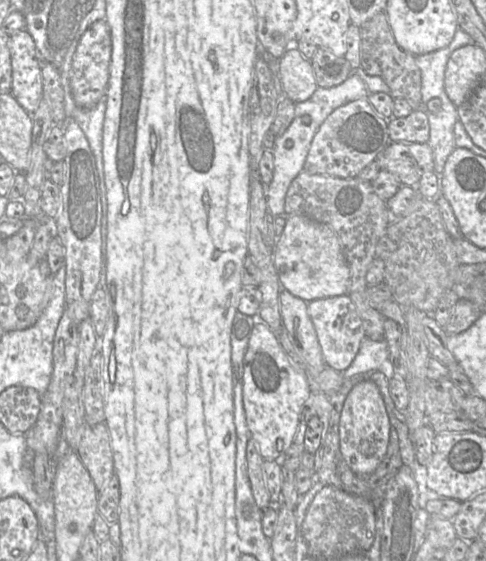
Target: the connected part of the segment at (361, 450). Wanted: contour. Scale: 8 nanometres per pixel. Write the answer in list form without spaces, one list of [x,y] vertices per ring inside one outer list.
[[[371,380],[354,385],[341,411],[339,439],[341,455],[355,474],[366,477],[377,469],[387,451],[391,426],[378,386]]]

